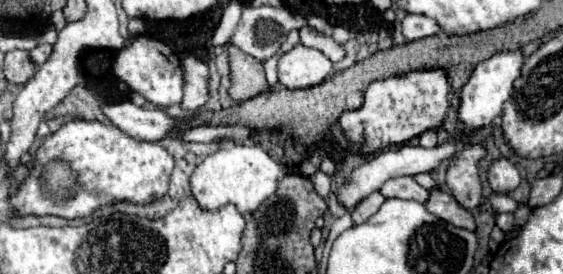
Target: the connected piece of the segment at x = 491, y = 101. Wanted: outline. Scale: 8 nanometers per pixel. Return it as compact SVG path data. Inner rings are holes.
M516 49L516 51L496 53L474 69L470 81L462 87L462 103L458 109L460 133L472 133L488 125L502 113L502 105L510 99L514 91L514 81L522 75L522 67L524 67L524 55L520 49Z

